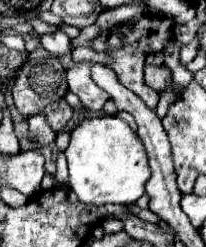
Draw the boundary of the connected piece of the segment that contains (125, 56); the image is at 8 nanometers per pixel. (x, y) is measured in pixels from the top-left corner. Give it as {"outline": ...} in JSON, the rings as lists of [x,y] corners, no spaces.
{"outline":[[[138,16],[134,20],[126,22],[126,24],[116,26],[116,32],[122,36],[124,48],[120,52],[112,54],[112,62],[108,66],[118,74],[120,82],[128,90],[132,90],[134,94],[138,94],[144,100],[144,104],[148,108],[156,108],[156,104],[159,101],[159,94],[144,82],[144,56],[152,54],[152,52],[160,52],[160,50],[166,48],[166,42],[172,36],[172,22],[170,20],[154,20],[152,16]]]}

